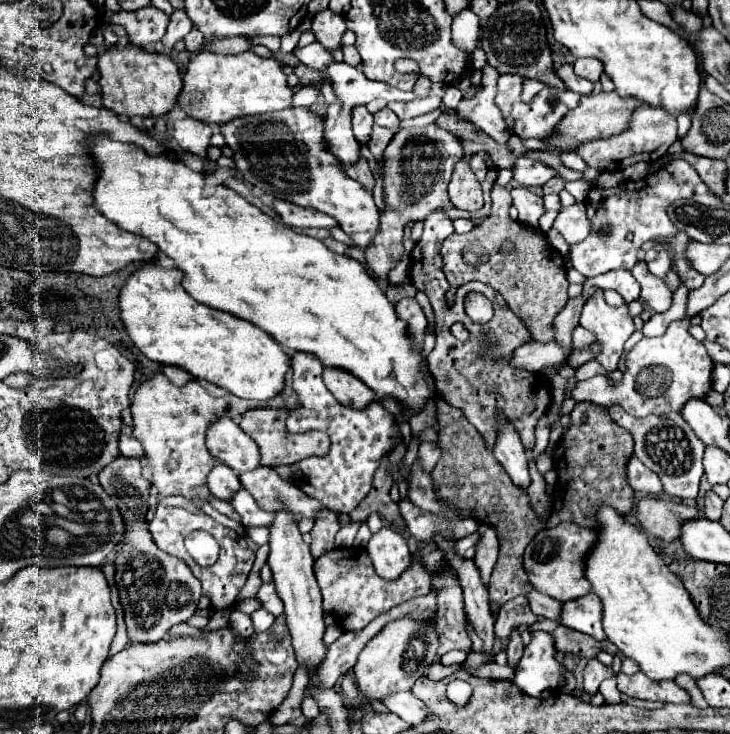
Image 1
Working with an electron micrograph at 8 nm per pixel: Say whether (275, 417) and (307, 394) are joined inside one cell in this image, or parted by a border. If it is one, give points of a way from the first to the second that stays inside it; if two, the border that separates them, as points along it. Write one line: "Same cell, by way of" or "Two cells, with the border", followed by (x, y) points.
Two cells, with the border (290, 466), (312, 456), (323, 456), (331, 448), (329, 436), (325, 432), (291, 433), (286, 428), (286, 422), (291, 411)

